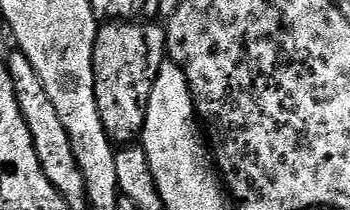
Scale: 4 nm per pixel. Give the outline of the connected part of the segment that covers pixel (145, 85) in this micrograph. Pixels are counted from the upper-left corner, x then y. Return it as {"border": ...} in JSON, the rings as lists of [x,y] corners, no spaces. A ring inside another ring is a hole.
{"border":[[[105,22],[97,29],[95,38],[95,54],[93,55],[93,69],[95,70],[95,102],[99,106],[99,118],[103,122],[103,130],[107,130],[110,140],[114,145],[124,146],[134,143],[145,130],[145,119],[147,118],[147,102],[151,98],[151,86],[159,74],[159,66],[166,63],[167,49],[165,47],[165,28],[157,22]]]}

